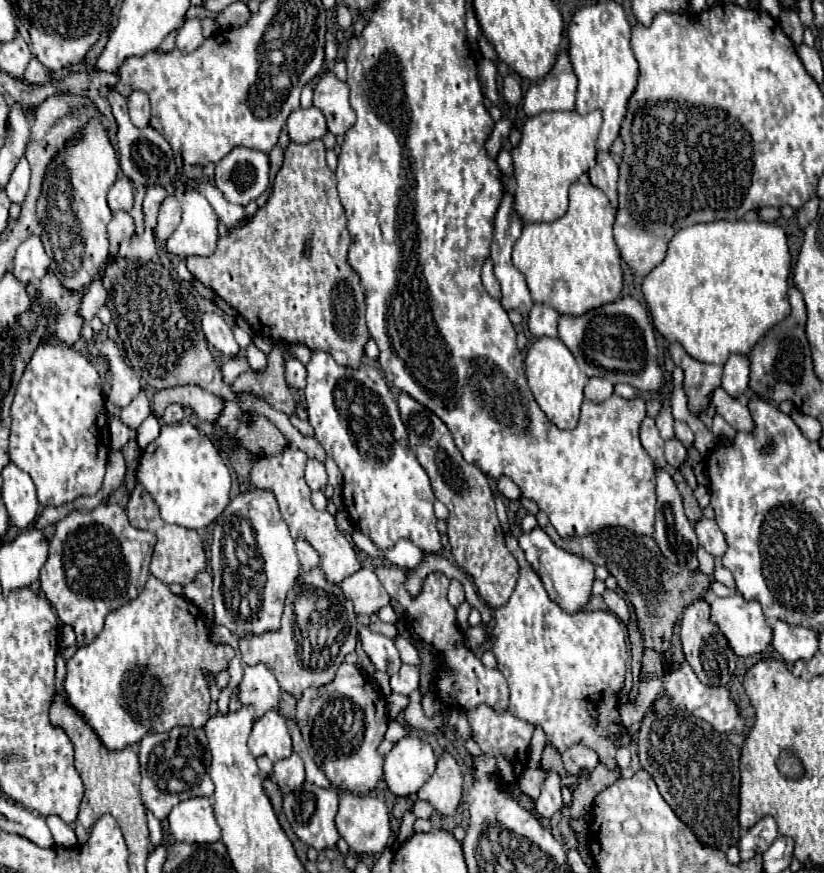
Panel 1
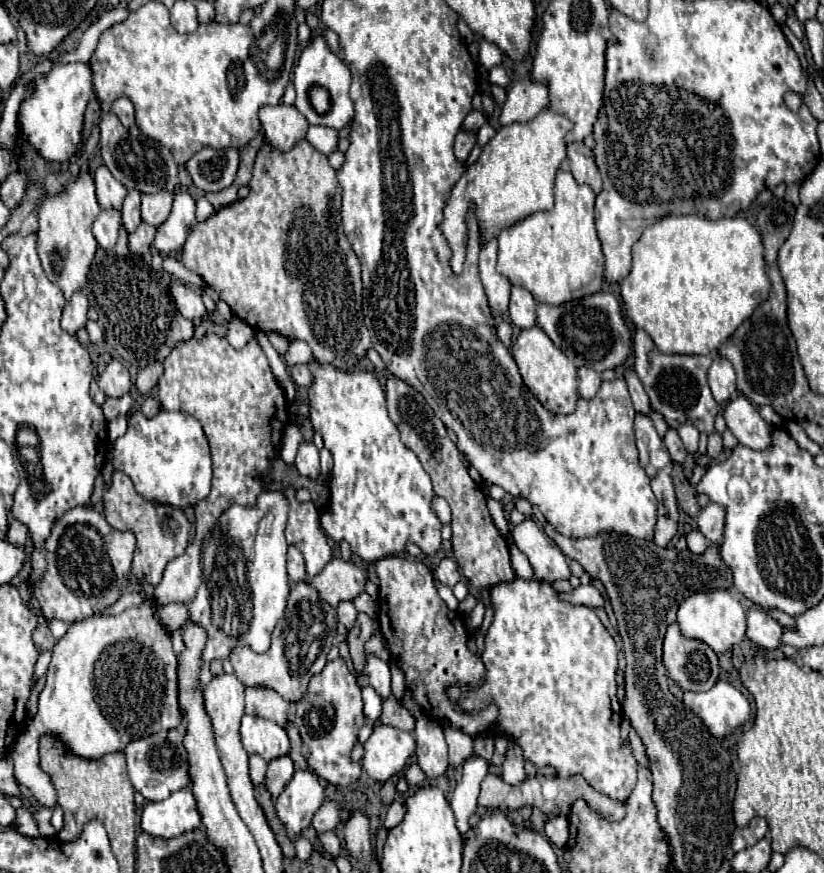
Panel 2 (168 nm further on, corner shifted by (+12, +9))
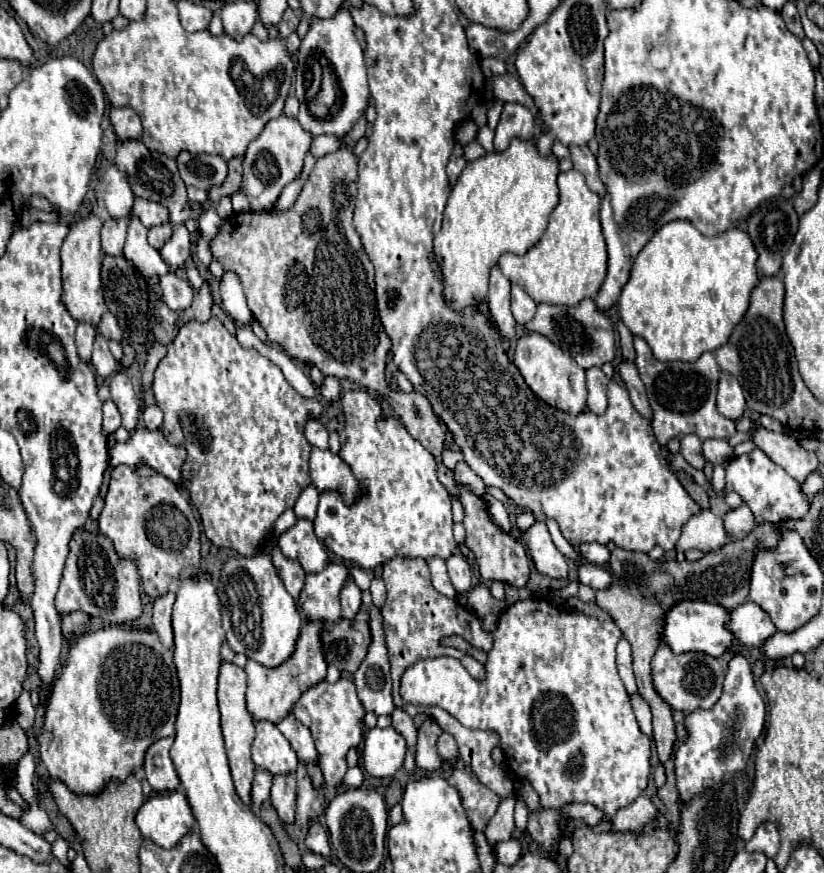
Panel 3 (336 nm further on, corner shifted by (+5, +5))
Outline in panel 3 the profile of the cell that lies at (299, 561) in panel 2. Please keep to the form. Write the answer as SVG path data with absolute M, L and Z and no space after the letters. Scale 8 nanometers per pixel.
M272 549L270 555L272 555L272 563L276 563L276 571L280 571L280 579L284 583L286 591L294 599L298 599L298 595L300 595L300 591L304 587L304 577L306 577L304 569L300 567L300 563L296 563L292 559L286 559L280 553L280 549Z

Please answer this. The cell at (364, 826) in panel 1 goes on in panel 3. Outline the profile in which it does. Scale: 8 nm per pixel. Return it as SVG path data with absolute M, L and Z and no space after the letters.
M312 823L310 825L310 831L304 839L308 851L316 853L316 855L322 855L322 857L328 857L330 855L330 841L328 841L328 831L326 827L322 827L320 823Z

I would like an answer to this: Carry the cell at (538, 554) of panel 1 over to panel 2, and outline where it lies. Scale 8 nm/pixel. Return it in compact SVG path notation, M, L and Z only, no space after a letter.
M525 519L523 523L513 527L513 541L519 551L529 559L533 573L539 581L555 583L571 577L567 557L533 519Z

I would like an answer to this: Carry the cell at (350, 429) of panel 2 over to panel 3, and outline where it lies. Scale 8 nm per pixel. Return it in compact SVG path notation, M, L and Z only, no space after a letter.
M346 391L340 397L342 401L342 419L344 429L340 429L340 457L352 467L354 475L362 485L368 487L368 495L358 499L356 505L348 507L340 499L338 493L322 493L318 515L314 519L316 537L338 557L358 563L362 569L374 569L376 565L388 563L388 559L400 557L422 557L422 559L448 559L456 551L456 541L452 537L452 511L450 511L450 495L446 487L438 481L438 463L436 457L422 447L416 439L408 435L408 431L398 423L396 417L382 419L380 403L366 391Z

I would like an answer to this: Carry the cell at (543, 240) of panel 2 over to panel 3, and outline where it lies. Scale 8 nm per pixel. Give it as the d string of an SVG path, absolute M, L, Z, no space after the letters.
M576 169L558 173L558 189L560 189L560 201L554 207L550 215L548 229L540 243L536 243L526 255L518 257L514 253L504 253L498 261L500 271L510 279L510 283L520 285L536 303L548 303L548 305L578 305L586 297L596 297L604 277L606 277L606 243L602 237L600 227L600 197L592 193L584 181L584 175Z

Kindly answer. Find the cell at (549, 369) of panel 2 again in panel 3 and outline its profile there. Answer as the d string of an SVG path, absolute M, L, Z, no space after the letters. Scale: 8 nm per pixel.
M530 333L520 337L516 345L516 353L514 353L514 365L522 373L526 385L534 391L534 395L546 401L548 405L570 415L580 415L586 409L584 369L544 335Z

